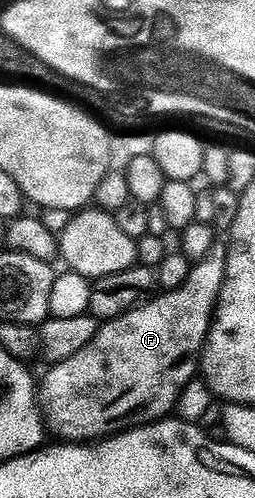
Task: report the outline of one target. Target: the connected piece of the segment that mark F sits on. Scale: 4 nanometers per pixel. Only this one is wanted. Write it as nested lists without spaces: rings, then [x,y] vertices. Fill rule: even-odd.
[[[167,253],[157,263],[156,282],[159,287],[162,285],[166,290],[174,290],[171,294],[147,306],[142,304],[128,310],[120,318],[109,319],[99,329],[94,341],[82,351],[49,367],[38,390],[40,408],[49,433],[51,430],[58,440],[66,444],[89,444],[127,429],[128,424],[161,420],[175,409],[180,393],[196,370],[195,363],[193,366],[186,357],[206,341],[218,293],[222,291],[218,278],[226,278],[226,257],[223,254],[203,253],[200,260],[202,262],[196,263],[190,270],[190,262],[184,255]]]

